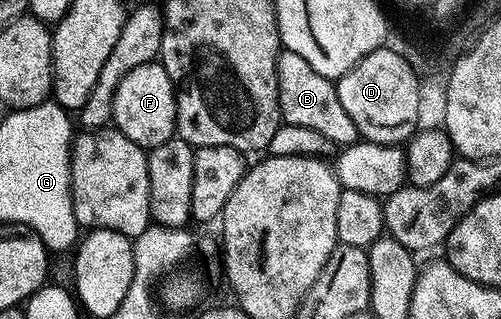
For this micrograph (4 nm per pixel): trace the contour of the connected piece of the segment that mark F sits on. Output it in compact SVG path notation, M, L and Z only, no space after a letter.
M159 62L134 66L118 86L112 99L112 124L130 142L151 150L176 136L176 88Z

